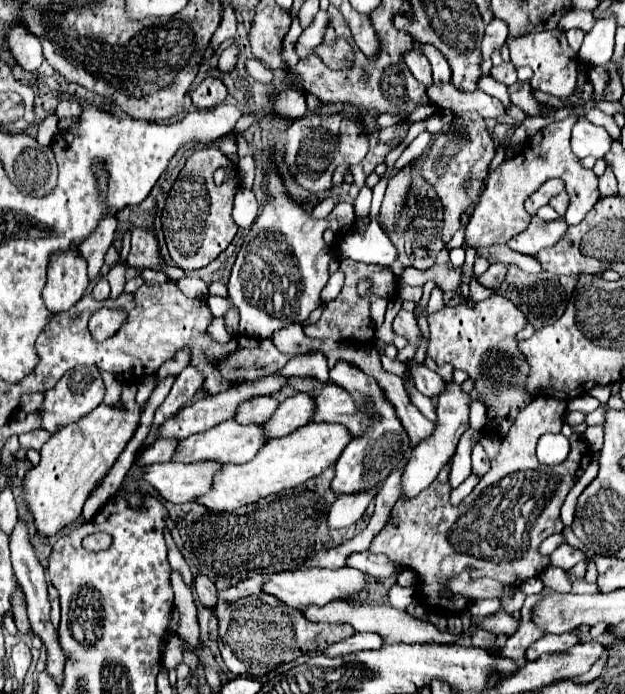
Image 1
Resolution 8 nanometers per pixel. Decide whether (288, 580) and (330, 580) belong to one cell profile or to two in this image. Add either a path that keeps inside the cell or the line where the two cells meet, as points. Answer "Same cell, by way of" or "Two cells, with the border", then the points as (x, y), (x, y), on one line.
Same cell, by way of (310, 588)

